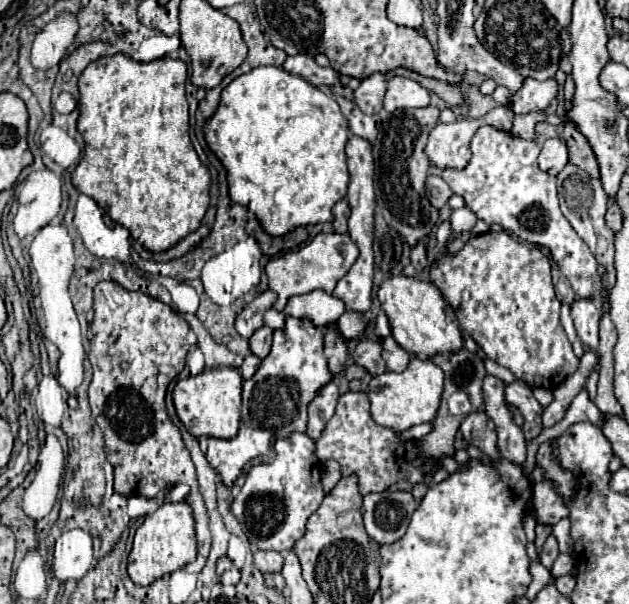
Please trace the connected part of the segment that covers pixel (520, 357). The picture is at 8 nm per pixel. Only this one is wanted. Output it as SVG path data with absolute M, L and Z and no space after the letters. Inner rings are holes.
M490 230L478 238L470 238L456 256L442 256L430 268L430 280L456 312L460 326L482 346L484 354L500 366L506 366L514 376L526 376L534 386L560 386L570 374L578 370L580 360L574 356L568 336L560 324L560 302L554 294L550 278L550 262L536 246L516 242L500 230ZM464 292L470 296L466 298Z

